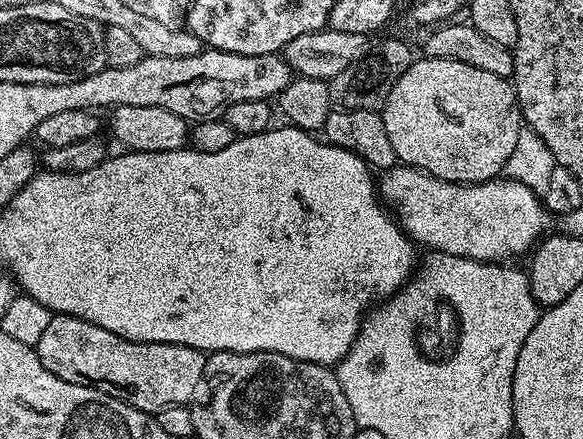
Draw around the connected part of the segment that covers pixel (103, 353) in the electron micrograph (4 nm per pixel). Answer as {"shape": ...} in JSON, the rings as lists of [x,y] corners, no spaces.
{"shape":[[[66,314],[53,315],[51,324],[47,324],[43,336],[39,336],[35,349],[43,368],[47,368],[47,372],[55,372],[59,380],[67,380],[80,386],[94,386],[99,392],[115,396],[144,414],[151,415],[156,415],[158,410],[168,406],[192,403],[207,357],[206,351],[196,350],[187,344],[132,342],[123,336],[115,336],[115,332],[107,332],[107,328],[99,328],[99,324],[91,324],[87,320],[79,320]]]}

